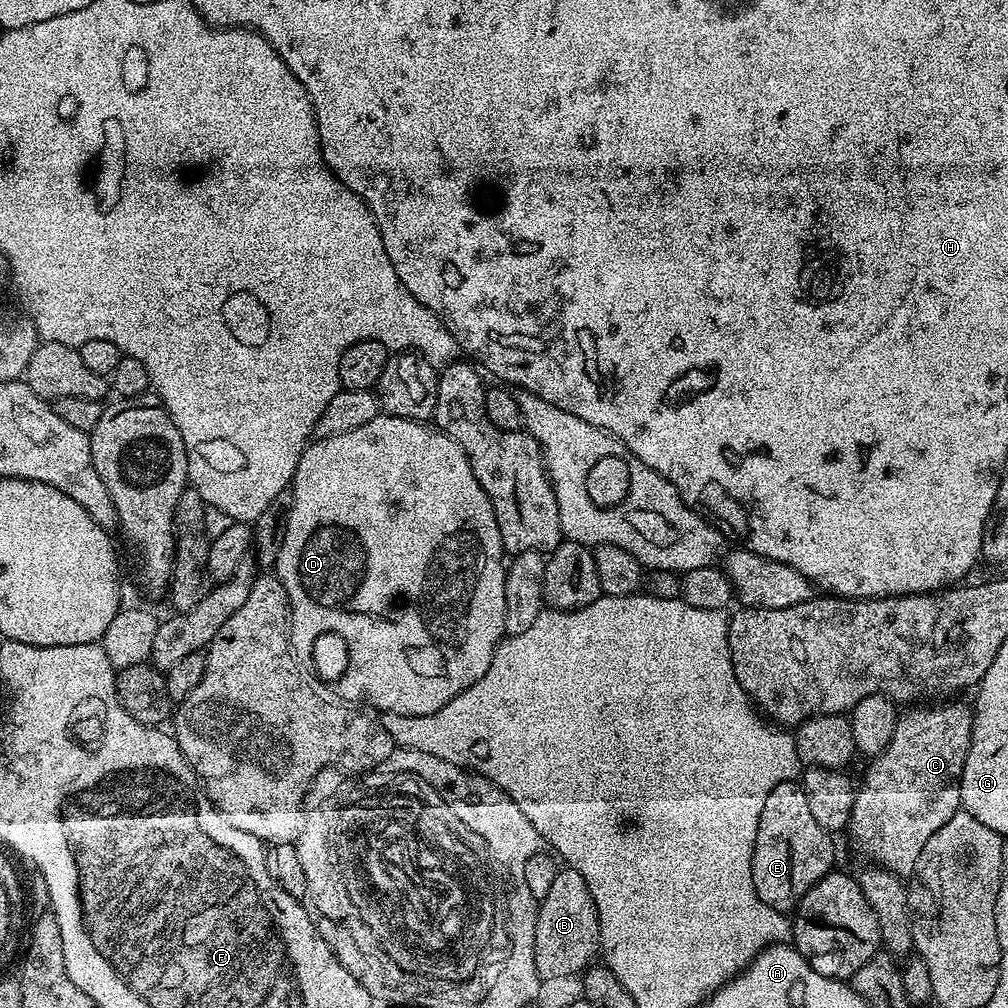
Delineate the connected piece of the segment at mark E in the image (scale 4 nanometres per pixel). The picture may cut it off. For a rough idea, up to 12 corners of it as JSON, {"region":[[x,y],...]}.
{"region":[[799,783],[774,786],[754,890],[788,914],[833,871],[833,837]]}

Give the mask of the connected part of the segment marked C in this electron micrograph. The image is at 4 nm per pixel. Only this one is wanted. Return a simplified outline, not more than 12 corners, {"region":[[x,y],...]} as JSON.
{"region":[[912,706],[846,829],[908,878],[961,811],[973,709]]}

